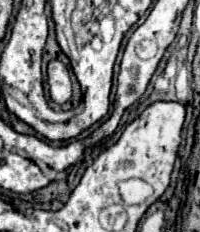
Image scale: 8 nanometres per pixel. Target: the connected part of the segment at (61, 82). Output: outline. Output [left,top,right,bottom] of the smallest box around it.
[47,60,71,104]

